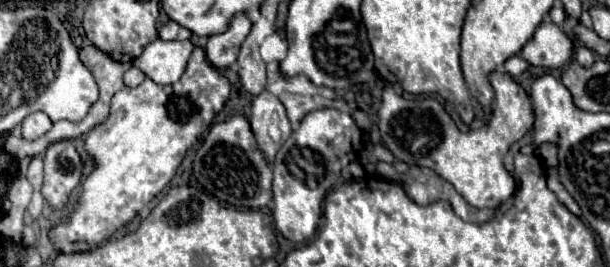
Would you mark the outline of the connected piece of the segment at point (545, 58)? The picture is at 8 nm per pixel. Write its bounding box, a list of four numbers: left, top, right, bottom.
[519,23,573,69]

